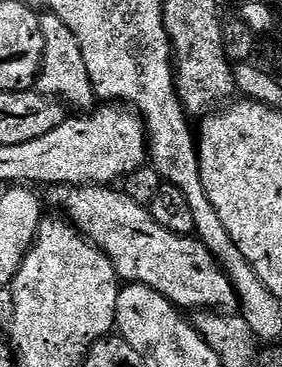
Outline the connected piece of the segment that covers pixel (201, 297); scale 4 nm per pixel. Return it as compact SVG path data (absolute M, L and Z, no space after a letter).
M54 185L49 188L50 191L50 203L54 207L59 207L61 214L80 232L83 237L89 239L94 246L108 256L112 261L112 265L116 269L119 280L126 283L139 283L140 285L148 285L148 289L156 289L156 293L160 293L166 298L167 301L174 304L179 309L230 309L238 302L238 295L234 292L234 286L230 278L226 276L226 270L218 263L218 258L213 255L208 248L203 245L200 240L194 235L177 235L172 233L168 229L164 229L164 225L160 225L160 221L156 221L151 217L149 210L140 205L136 205L136 201L132 201L132 197L128 197L125 190L119 189L114 185L91 185L89 187L71 187L69 185Z

